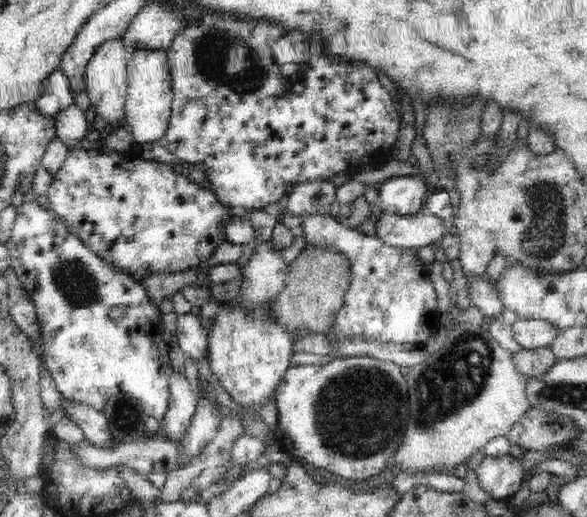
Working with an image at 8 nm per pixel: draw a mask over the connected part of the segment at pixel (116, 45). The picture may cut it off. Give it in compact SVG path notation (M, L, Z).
M122 37L102 43L94 51L94 56L87 62L85 68L85 90L90 98L91 106L94 106L98 116L106 121L106 125L114 126L113 131L122 124L125 119L125 102L127 99L127 59L129 50L126 50Z

